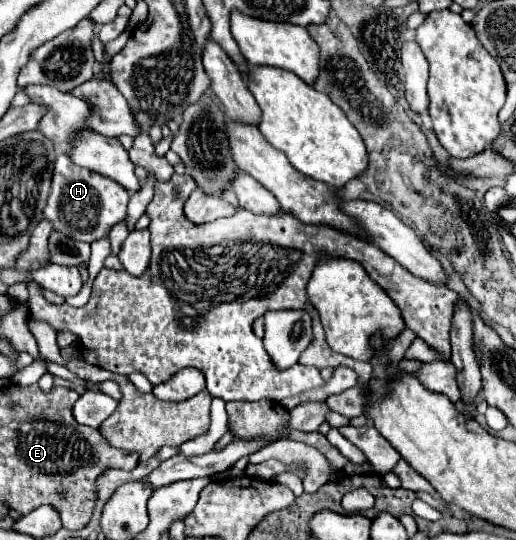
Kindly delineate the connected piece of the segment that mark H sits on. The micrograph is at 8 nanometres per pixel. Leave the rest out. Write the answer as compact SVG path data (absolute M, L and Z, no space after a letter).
M60 154L52 172L52 190L44 208L44 218L52 222L56 232L68 234L68 238L76 238L78 242L96 242L108 236L112 226L126 218L130 194L106 176L90 172L86 168L76 166L68 156Z

